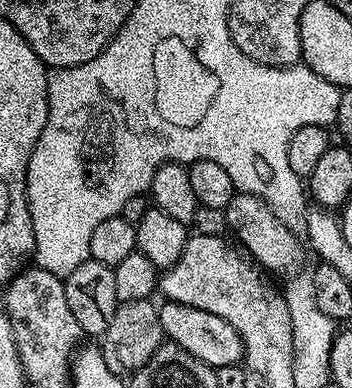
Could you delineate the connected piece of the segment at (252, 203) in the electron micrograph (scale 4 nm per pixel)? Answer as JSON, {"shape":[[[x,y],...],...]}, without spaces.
{"shape":[[[238,192],[232,198],[232,202],[228,202],[224,211],[226,213],[226,227],[232,236],[234,232],[233,239],[253,257],[255,263],[258,263],[263,270],[275,277],[290,278],[301,269],[298,267],[302,264],[303,241],[301,239],[298,241],[294,237],[296,235],[295,229],[280,222],[280,218],[276,218],[273,210],[259,196]]]}

